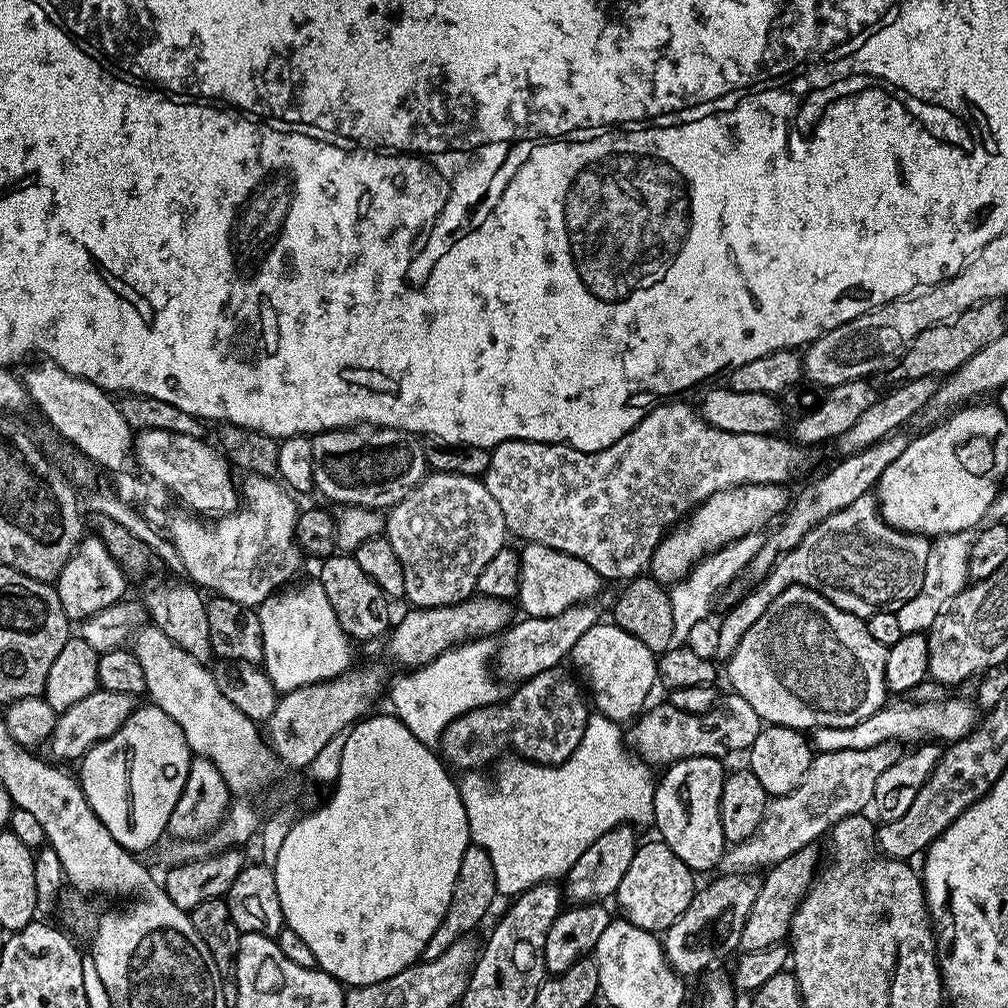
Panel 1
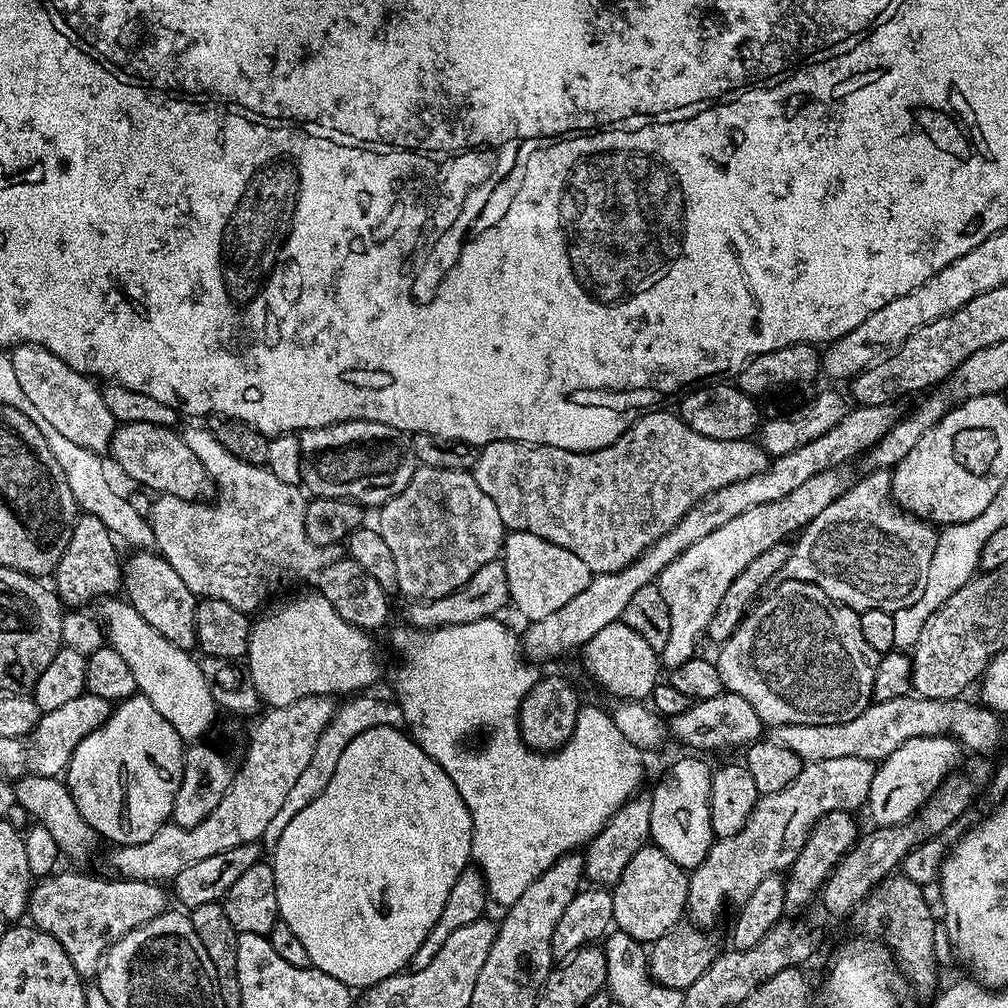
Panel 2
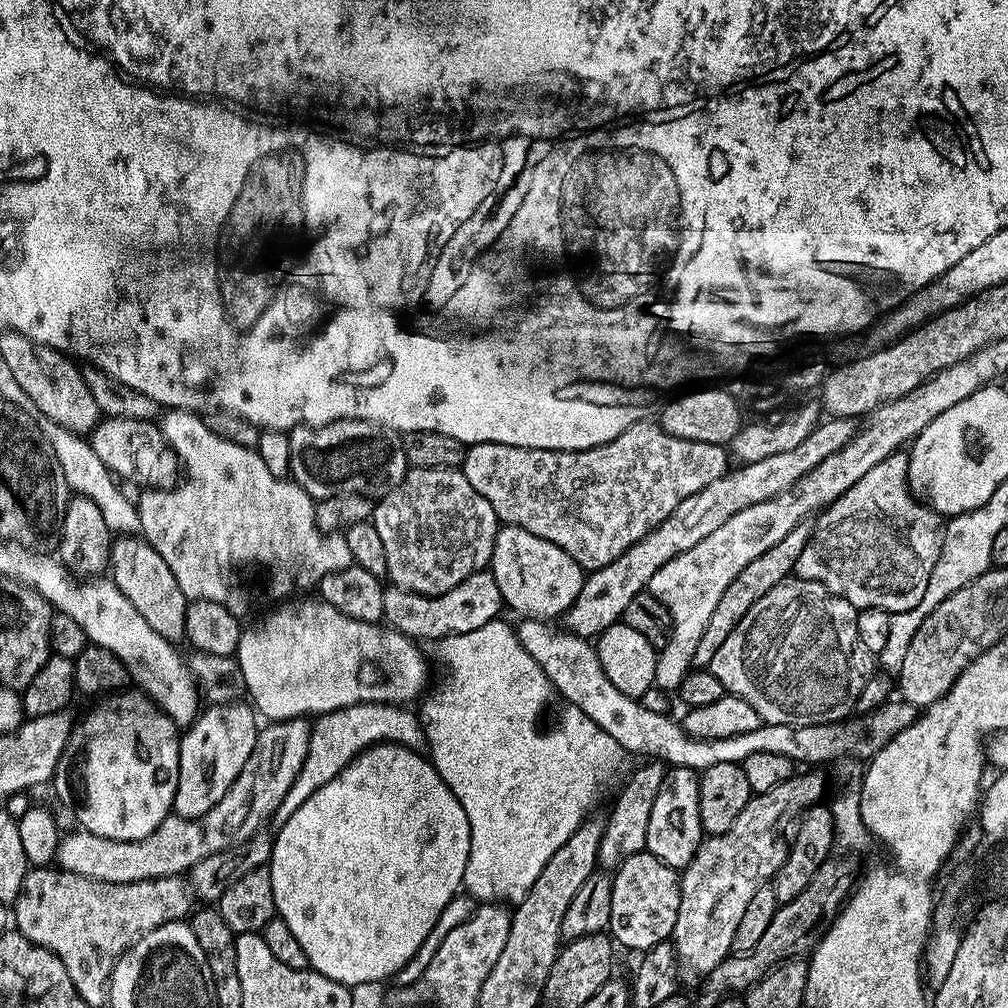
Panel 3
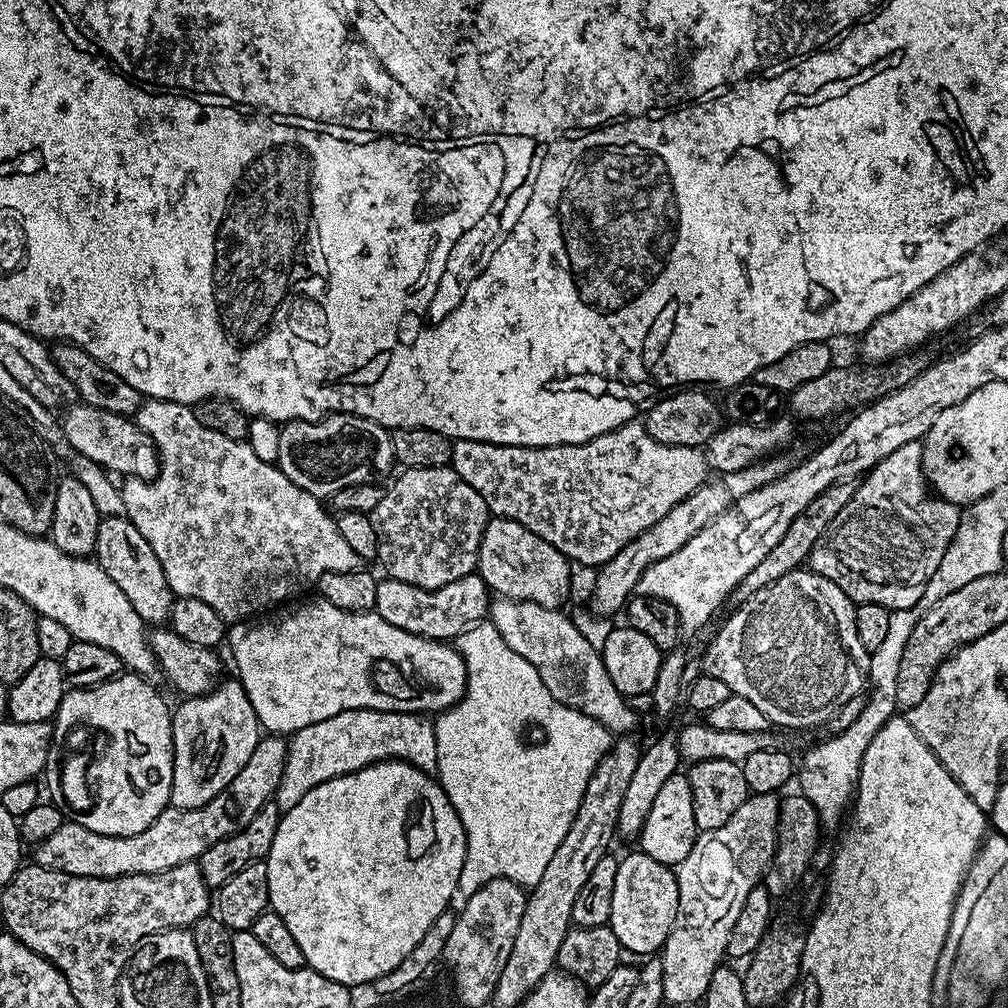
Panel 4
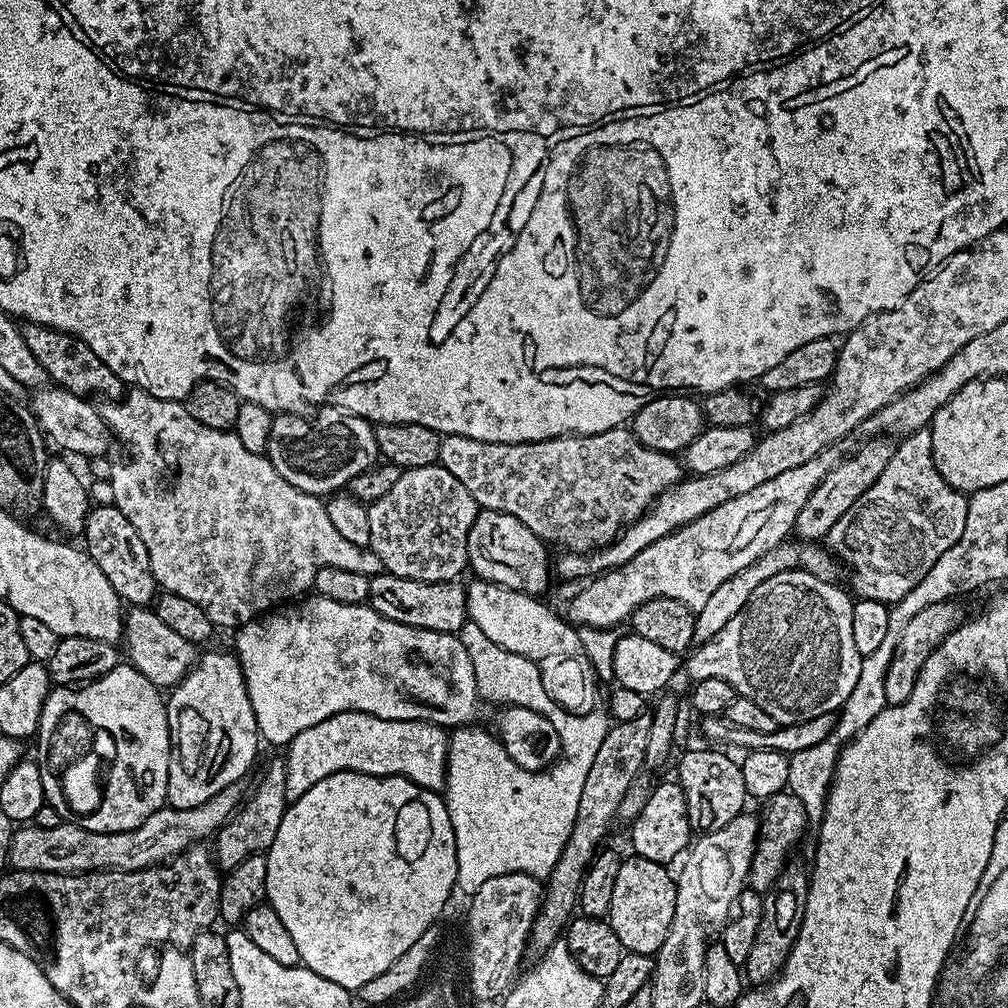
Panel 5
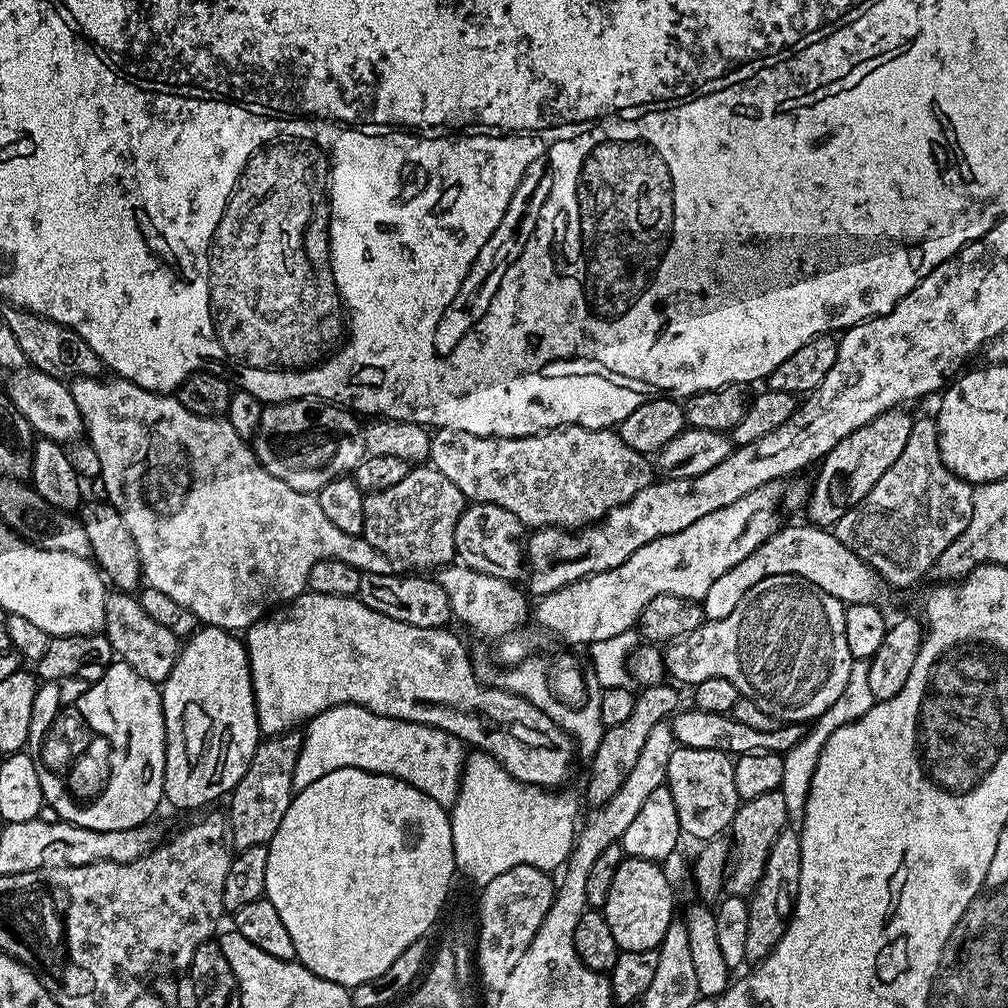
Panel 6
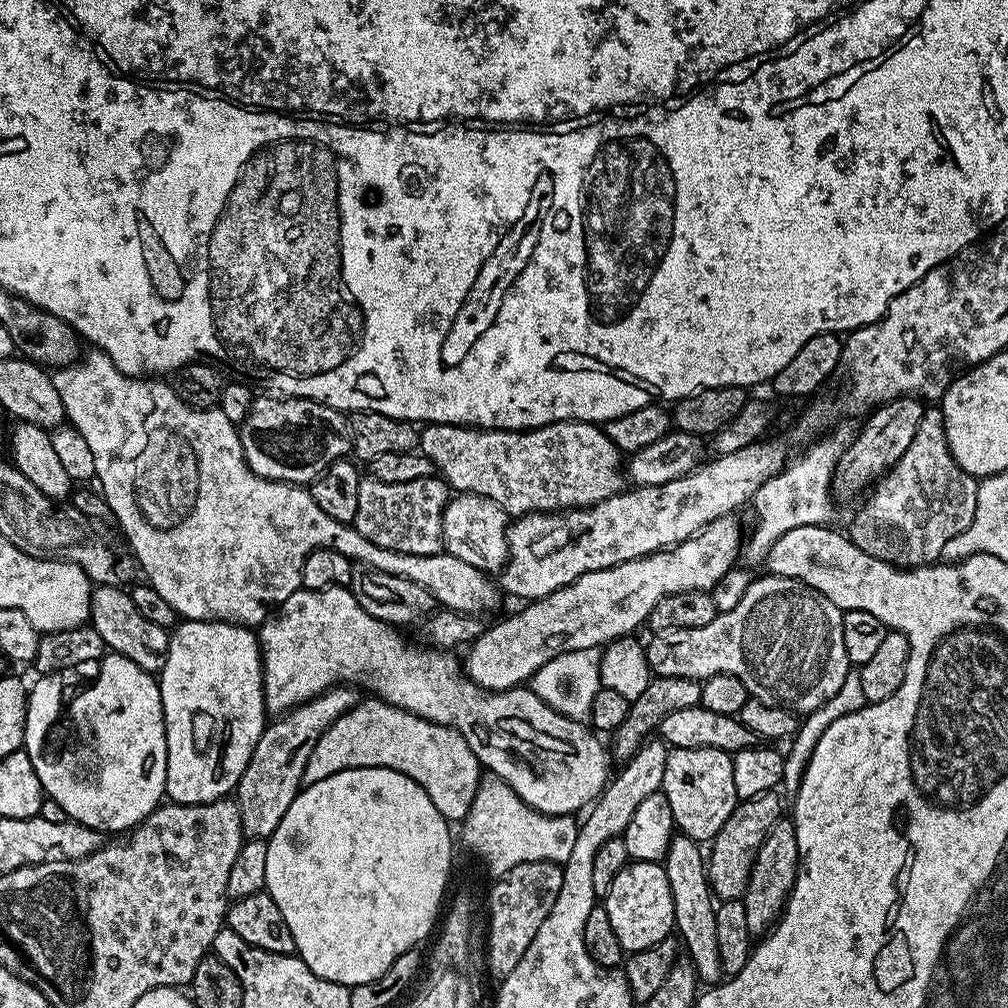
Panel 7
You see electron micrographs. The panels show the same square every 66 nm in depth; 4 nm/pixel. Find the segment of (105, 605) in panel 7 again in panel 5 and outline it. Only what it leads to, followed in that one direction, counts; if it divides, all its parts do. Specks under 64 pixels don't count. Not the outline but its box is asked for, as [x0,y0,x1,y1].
[122,606,198,690]

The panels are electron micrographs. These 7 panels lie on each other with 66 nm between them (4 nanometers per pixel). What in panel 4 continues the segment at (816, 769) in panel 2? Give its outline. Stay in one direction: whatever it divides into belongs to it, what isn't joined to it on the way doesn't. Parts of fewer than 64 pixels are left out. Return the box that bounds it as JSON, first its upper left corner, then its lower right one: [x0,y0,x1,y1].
[658,792,781,1004]

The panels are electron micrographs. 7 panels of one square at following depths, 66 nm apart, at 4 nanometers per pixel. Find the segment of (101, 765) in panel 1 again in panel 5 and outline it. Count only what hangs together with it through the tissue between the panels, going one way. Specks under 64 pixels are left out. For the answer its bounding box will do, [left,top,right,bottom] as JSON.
[40,662,172,832]

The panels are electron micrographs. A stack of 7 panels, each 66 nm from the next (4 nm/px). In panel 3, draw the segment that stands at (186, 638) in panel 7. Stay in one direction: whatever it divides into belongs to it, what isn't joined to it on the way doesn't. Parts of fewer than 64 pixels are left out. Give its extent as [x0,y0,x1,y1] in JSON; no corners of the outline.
[172,703,258,820]

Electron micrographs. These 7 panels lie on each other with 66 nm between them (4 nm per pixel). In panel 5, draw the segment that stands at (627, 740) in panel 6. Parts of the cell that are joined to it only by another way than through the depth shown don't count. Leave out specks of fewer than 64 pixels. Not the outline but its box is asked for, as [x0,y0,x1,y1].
[528,714,651,954]

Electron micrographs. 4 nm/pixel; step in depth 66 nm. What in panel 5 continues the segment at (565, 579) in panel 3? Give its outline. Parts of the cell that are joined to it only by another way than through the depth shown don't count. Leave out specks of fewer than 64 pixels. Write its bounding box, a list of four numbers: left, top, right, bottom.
[468,510,554,597]

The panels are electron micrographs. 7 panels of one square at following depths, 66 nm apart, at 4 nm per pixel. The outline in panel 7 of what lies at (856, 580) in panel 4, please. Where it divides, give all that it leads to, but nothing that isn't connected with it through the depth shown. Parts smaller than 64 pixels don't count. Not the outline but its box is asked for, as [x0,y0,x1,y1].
[846,407,977,568]

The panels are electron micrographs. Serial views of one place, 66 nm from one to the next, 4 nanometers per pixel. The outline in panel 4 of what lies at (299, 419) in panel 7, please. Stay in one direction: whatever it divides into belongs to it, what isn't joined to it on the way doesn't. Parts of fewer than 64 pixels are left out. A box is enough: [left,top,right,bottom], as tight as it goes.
[275,414,395,498]

